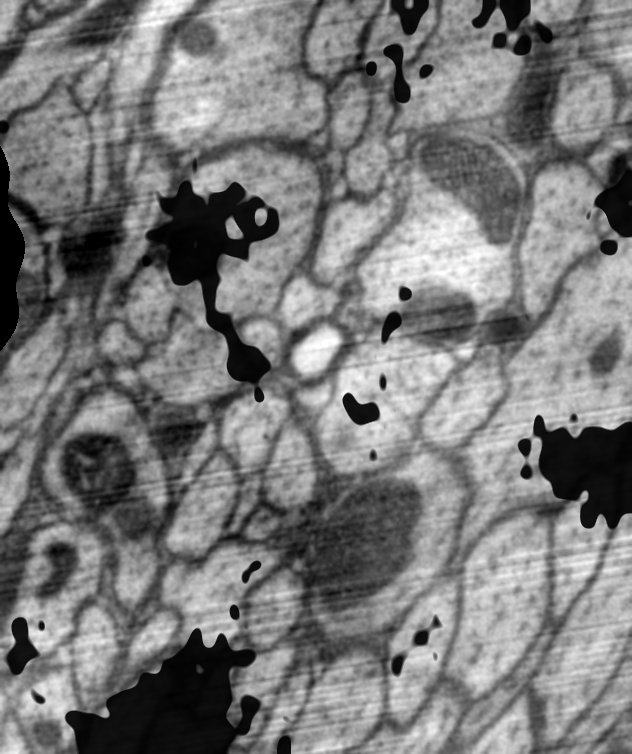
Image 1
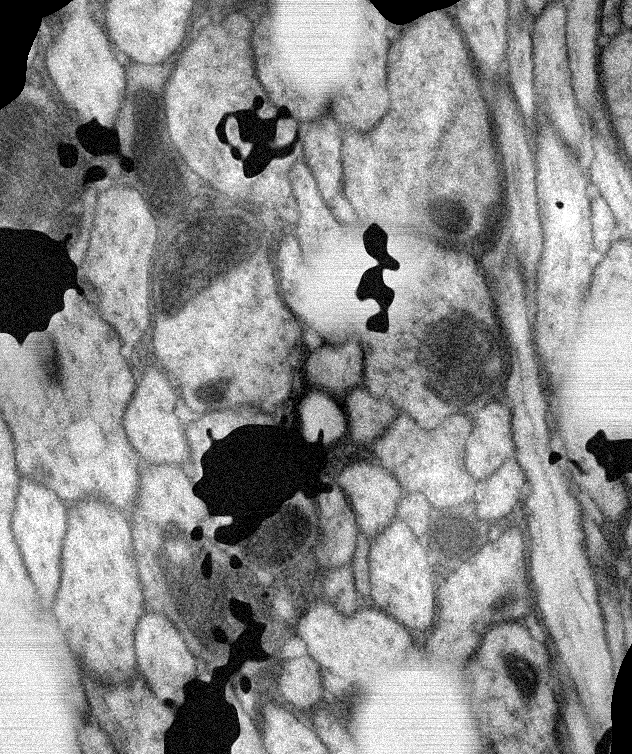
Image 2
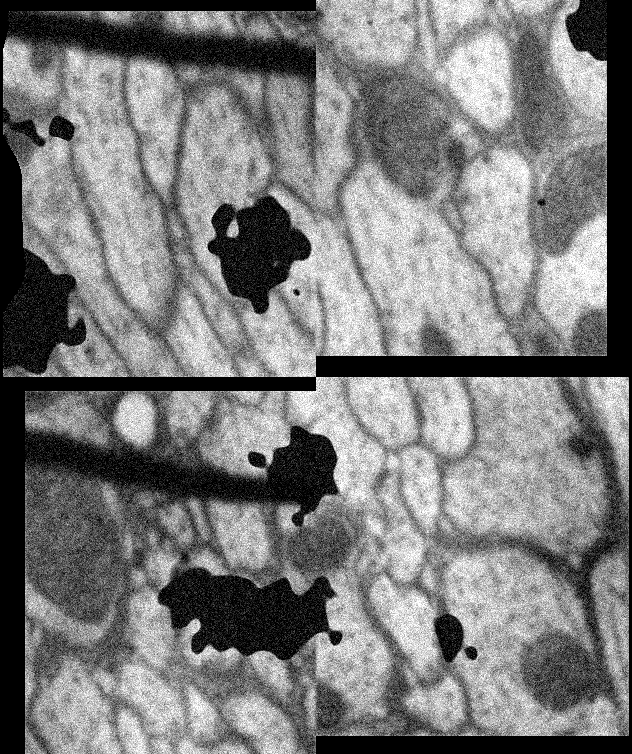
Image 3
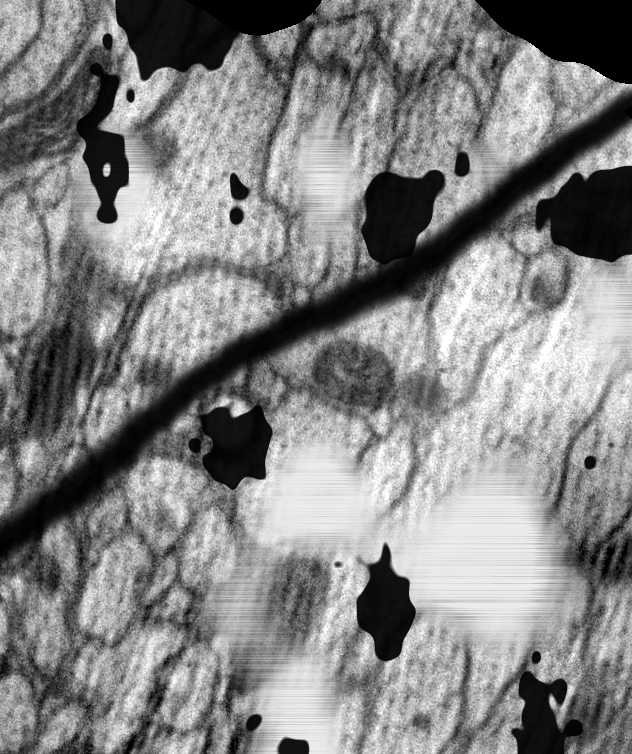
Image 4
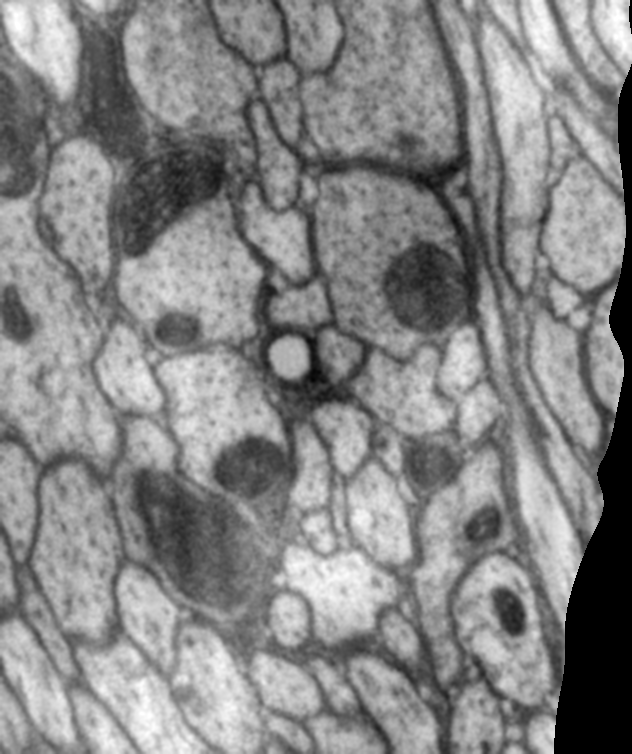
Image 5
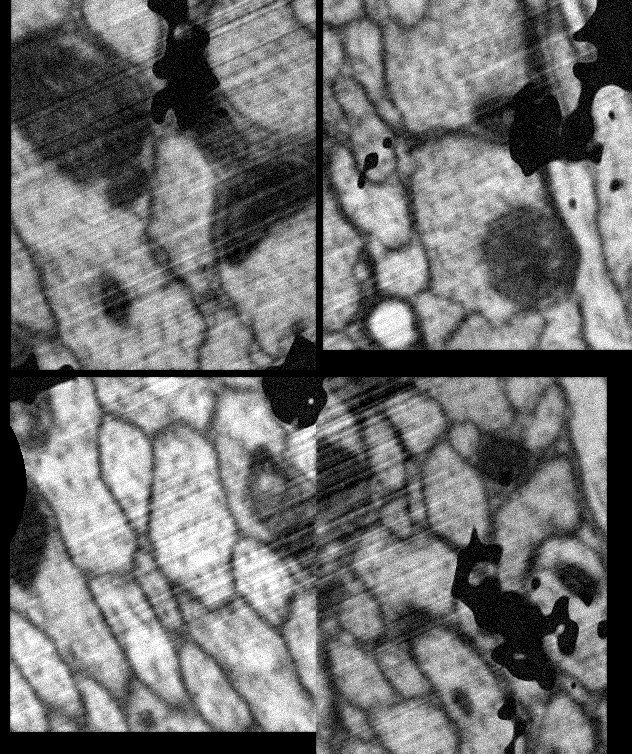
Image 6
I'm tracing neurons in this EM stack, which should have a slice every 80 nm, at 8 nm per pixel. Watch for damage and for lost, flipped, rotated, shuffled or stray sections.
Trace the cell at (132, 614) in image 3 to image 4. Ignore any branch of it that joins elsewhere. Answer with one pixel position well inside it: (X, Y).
(185, 686)

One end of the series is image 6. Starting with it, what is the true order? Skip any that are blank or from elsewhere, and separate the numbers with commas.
6, 2, 5, 3, 1, 4

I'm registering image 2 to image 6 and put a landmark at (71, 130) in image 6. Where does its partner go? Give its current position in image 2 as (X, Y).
(19, 167)

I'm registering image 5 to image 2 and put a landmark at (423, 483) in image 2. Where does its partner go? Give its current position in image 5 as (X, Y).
(395, 411)

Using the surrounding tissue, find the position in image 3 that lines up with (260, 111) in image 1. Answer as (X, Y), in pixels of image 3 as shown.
(512, 513)

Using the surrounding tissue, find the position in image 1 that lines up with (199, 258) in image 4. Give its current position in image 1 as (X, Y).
(238, 138)

